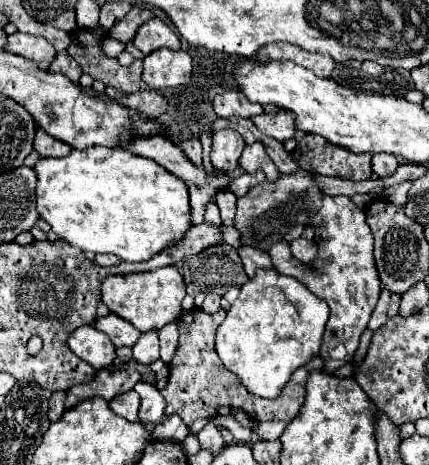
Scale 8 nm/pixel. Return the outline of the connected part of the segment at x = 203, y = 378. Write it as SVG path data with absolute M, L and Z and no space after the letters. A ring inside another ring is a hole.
M193 307L185 311L179 317L179 347L175 351L173 361L169 363L169 381L167 387L161 391L161 395L167 401L165 415L179 415L187 425L191 425L195 419L211 419L217 415L219 405L227 405L231 409L243 409L253 421L283 421L289 423L297 409L303 403L305 397L305 381L307 381L307 369L299 367L303 371L295 371L289 379L289 385L281 389L281 397L277 399L263 399L247 391L243 383L239 383L239 377L225 369L225 365L219 361L215 353L215 331L225 319L225 309L219 309L217 313L209 315L199 307Z

